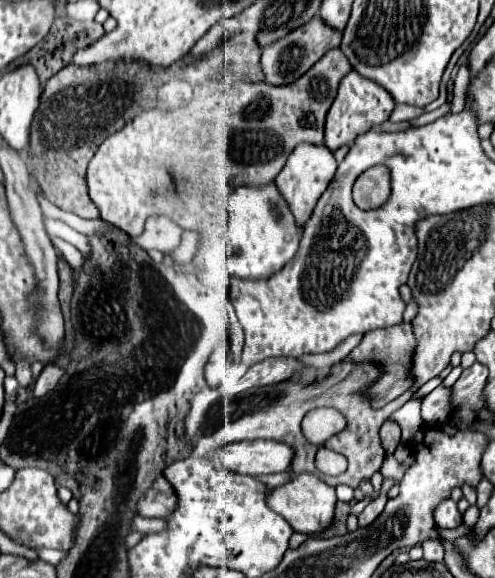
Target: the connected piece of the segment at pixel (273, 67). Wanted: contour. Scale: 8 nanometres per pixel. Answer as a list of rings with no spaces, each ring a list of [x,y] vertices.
[[[317,16],[311,18],[307,24],[295,28],[285,38],[281,38],[281,40],[277,40],[277,42],[263,48],[261,68],[265,72],[265,80],[271,82],[271,84],[295,82],[295,78],[299,78],[303,72],[307,72],[327,50],[337,48],[339,42],[341,42],[341,30],[335,30],[335,28],[327,26]]]

